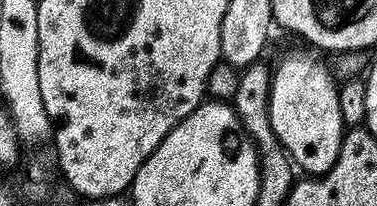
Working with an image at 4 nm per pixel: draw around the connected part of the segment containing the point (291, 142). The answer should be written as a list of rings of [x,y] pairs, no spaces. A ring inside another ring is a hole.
[[[293,51],[274,66],[270,89],[270,125],[292,162],[307,172],[304,174],[322,175],[331,170],[333,163],[337,163],[345,126],[339,89],[330,68],[326,68],[314,52],[307,51]]]

